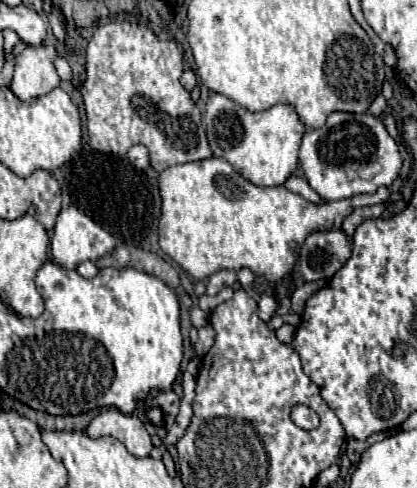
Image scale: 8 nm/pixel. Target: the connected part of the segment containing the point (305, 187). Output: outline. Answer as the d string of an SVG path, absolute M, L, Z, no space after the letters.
M297 175L289 177L289 179L287 179L287 183L285 183L285 187L287 187L287 189L291 189L293 193L299 193L301 197L305 197L305 199L307 199L307 201L311 201L311 203L321 203L321 205L325 205L325 203L327 203L321 195L317 195L317 193L309 187L309 183L307 183L305 179L301 179L301 177L297 177Z

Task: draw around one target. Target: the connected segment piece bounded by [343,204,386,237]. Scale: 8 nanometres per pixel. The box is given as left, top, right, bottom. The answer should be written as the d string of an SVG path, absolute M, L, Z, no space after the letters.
M385 204L371 205L371 207L359 207L359 209L355 209L347 219L345 219L345 223L343 223L343 231L351 237L353 235L353 231L363 223L363 221L367 221L367 219L377 219L383 211L385 211Z

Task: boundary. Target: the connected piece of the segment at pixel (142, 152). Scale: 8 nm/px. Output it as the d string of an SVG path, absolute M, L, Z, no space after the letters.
M133 145L127 151L127 159L137 169L147 169L149 167L149 155L147 155L147 147L145 145Z

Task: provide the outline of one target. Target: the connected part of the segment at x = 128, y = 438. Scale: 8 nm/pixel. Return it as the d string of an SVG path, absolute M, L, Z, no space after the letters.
M105 409L101 411L85 429L85 433L93 439L109 435L119 439L129 453L135 457L147 457L149 451L153 449L151 437L145 431L145 425L141 423L139 417L135 415L125 415L119 409Z

